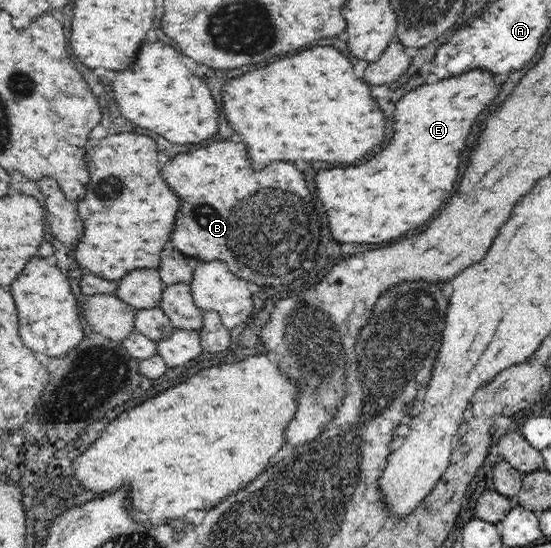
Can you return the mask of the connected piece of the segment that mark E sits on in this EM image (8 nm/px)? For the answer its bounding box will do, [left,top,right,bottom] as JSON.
[316,69,500,244]

